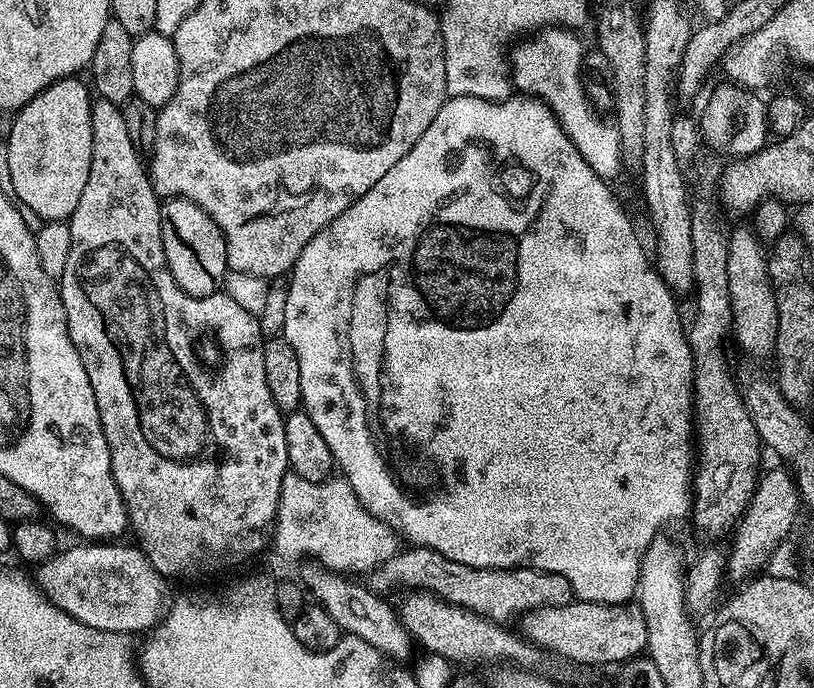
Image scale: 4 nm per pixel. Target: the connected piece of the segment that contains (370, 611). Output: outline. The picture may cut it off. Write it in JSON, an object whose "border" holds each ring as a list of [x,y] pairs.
{"border":[[[308,562],[303,565],[299,579],[303,587],[307,589],[317,605],[338,622],[341,633],[362,638],[362,642],[370,642],[374,650],[378,650],[382,655],[387,656],[393,662],[408,662],[414,649],[414,641],[406,630],[401,613],[396,612],[383,600],[379,591],[371,587],[363,588],[360,584],[355,584],[355,579],[338,572],[329,572],[326,568],[321,568],[315,563]]]}

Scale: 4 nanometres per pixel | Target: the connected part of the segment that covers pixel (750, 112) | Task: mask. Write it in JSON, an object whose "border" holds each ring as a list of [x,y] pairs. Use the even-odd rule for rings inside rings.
{"border":[[[723,82],[716,91],[708,98],[704,106],[704,114],[698,118],[699,130],[703,143],[708,145],[720,154],[728,155],[728,158],[739,158],[756,153],[768,142],[769,127],[767,119],[767,103],[759,97],[760,94],[745,88],[743,85],[736,85],[731,82]]]}

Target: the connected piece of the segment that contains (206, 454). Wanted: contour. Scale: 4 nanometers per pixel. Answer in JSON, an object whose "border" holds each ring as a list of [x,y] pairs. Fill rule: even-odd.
{"border":[[[93,99],[92,113],[90,114],[90,126],[92,127],[92,149],[90,150],[90,178],[86,178],[86,190],[82,190],[82,198],[74,210],[74,214],[67,221],[68,229],[72,235],[72,245],[70,246],[70,258],[66,258],[66,270],[58,277],[58,287],[62,306],[66,310],[66,322],[68,323],[68,333],[72,339],[73,346],[78,350],[82,358],[82,366],[86,366],[86,378],[90,378],[90,386],[94,390],[94,402],[98,402],[98,418],[102,418],[102,430],[106,434],[106,446],[110,446],[110,466],[114,474],[114,482],[120,491],[120,497],[124,499],[124,508],[128,511],[128,522],[131,531],[136,531],[135,543],[144,552],[146,558],[154,566],[154,570],[163,578],[169,576],[196,576],[199,572],[208,572],[211,568],[224,568],[227,564],[236,564],[239,560],[244,560],[247,556],[252,556],[264,544],[264,531],[269,531],[270,525],[276,516],[276,506],[278,504],[278,494],[282,488],[282,478],[284,473],[289,471],[288,455],[286,454],[286,430],[284,429],[285,413],[281,412],[280,407],[274,402],[270,394],[270,386],[266,386],[266,366],[262,366],[262,354],[264,353],[264,341],[266,339],[260,331],[260,321],[257,317],[251,316],[234,298],[225,296],[223,291],[216,292],[213,296],[191,296],[186,294],[174,282],[174,278],[168,269],[166,254],[162,246],[162,230],[160,229],[160,205],[156,191],[152,189],[152,180],[148,177],[148,170],[141,153],[136,151],[134,142],[130,142],[130,130],[126,130],[126,118],[121,105],[112,104],[109,100]]]}

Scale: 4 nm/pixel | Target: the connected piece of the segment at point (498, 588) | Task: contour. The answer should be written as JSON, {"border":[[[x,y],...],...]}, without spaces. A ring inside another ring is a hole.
{"border":[[[412,546],[407,550],[391,556],[371,573],[371,583],[377,589],[414,588],[410,590],[434,595],[447,604],[497,622],[508,622],[511,616],[517,617],[531,608],[562,606],[574,599],[570,582],[557,572],[541,572],[538,568],[475,568],[462,566],[462,562],[454,562],[433,548]]]}

